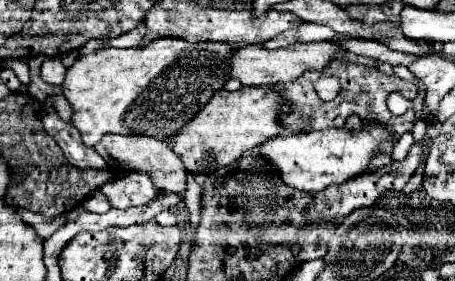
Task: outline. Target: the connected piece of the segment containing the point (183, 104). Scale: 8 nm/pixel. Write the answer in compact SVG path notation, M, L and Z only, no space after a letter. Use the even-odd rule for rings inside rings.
M156 38L144 46L138 48L104 48L90 52L86 56L80 56L66 72L66 80L62 84L64 96L74 108L72 124L82 134L82 142L86 146L94 146L104 134L140 134L140 136L152 136L156 140L164 140L164 136L170 136L176 132L176 128L182 128L188 124L188 118L196 116L198 108L202 104L208 104L212 94L224 88L228 78L228 68L222 68L224 60L232 56L232 52L238 50L230 44L220 42L200 42L200 44L188 44L188 40L176 40L176 38Z

